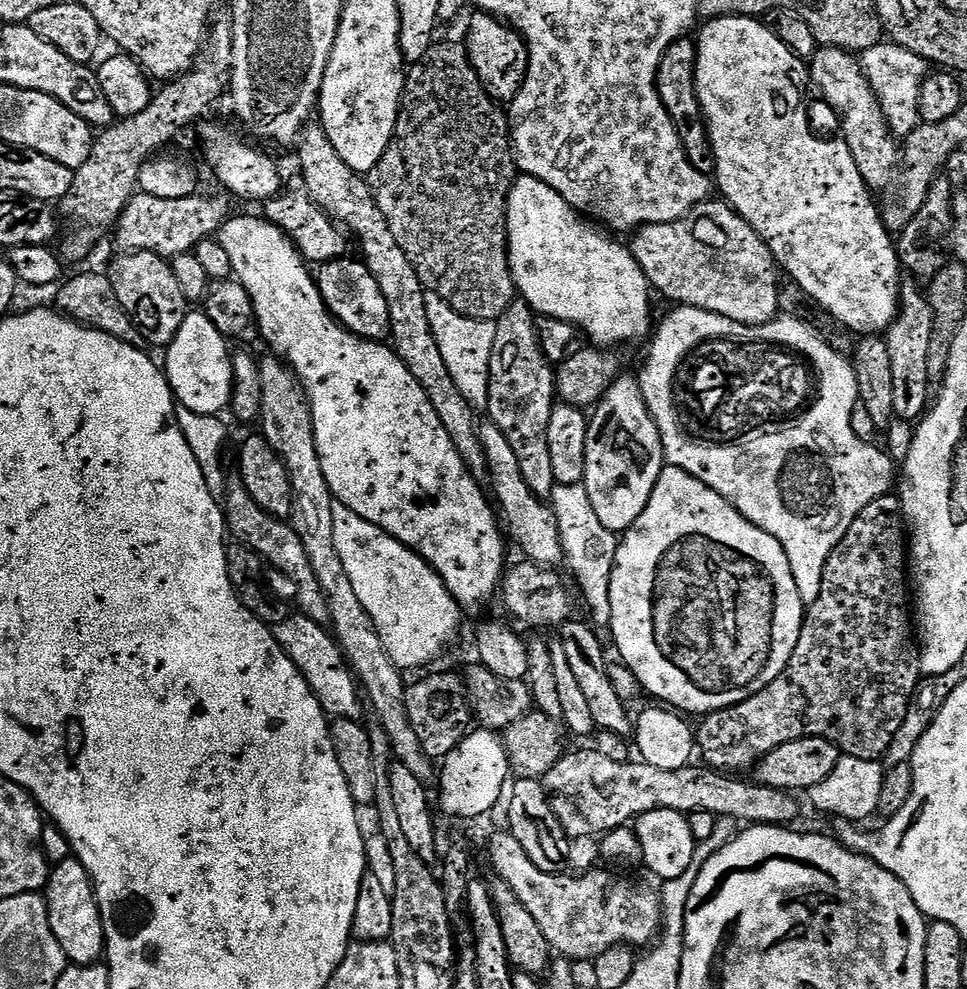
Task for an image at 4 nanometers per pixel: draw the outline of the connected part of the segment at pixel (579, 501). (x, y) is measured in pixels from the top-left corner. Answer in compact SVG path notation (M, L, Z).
M581 484L557 485L552 490L550 504L558 522L564 560L578 578L580 590L592 614L591 623L598 628L609 627L613 616L609 598L610 578L616 566L619 537L617 533L606 530L598 520Z

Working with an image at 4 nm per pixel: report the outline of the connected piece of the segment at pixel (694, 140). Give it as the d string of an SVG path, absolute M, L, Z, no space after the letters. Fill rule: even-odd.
M683 36L674 41L663 55L659 64L656 85L659 86L659 96L667 108L667 112L675 123L681 127L680 136L683 138L684 149L687 150L688 160L700 173L713 175L716 171L716 160L713 157L712 145L708 141L707 125L700 109L696 88L696 44Z

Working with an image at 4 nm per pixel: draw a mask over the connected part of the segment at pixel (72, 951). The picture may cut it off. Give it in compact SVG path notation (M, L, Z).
M67 858L53 867L48 874L46 899L48 902L48 921L58 946L62 946L65 961L73 965L94 964L105 955L104 923L100 907L96 901L96 892L92 889L92 880L82 862Z

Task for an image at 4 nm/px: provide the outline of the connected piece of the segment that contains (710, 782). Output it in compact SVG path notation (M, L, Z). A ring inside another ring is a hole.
M580 750L565 753L558 763L542 777L542 783L550 793L552 808L560 819L560 824L568 831L569 837L584 838L586 836L602 836L616 828L625 827L630 821L643 816L654 809L673 809L676 812L689 814L695 810L714 813L717 817L728 816L742 821L742 824L778 824L788 826L794 824L800 816L800 806L795 795L785 790L763 786L757 782L740 782L728 778L726 774L715 769L697 764L689 764L681 769L660 770L641 760L620 762L610 755L598 750Z

